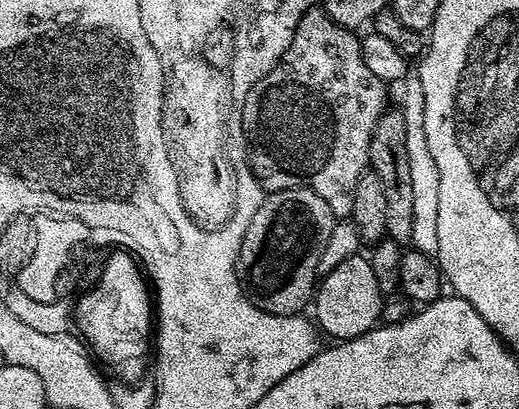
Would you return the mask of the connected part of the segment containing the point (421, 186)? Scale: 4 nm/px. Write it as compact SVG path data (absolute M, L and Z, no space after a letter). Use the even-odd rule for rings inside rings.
M409 75L391 82L390 97L404 112L406 119L406 155L410 159L410 179L414 183L414 227L412 228L411 248L434 255L438 251L438 163L430 155L424 130L424 96L419 76Z

